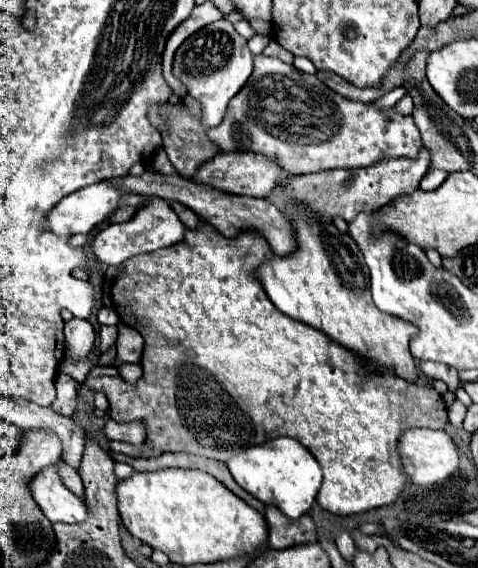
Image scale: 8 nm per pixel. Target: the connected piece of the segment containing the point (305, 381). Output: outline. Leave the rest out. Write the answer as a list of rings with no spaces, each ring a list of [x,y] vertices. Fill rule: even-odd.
[[[203,223],[197,231],[187,231],[185,239],[181,243],[173,245],[173,247],[167,247],[167,249],[155,251],[155,253],[135,255],[133,259],[127,259],[123,263],[125,271],[113,281],[111,299],[113,299],[113,307],[115,307],[117,315],[121,317],[121,321],[125,325],[135,327],[141,333],[141,337],[145,339],[145,351],[143,351],[143,359],[141,359],[143,377],[137,381],[137,387],[125,383],[121,377],[105,377],[105,375],[103,377],[87,377],[85,385],[89,385],[95,391],[105,391],[105,395],[109,399],[111,417],[115,421],[145,419],[145,423],[149,423],[149,441],[147,443],[159,447],[161,451],[185,451],[185,453],[203,455],[203,457],[217,459],[217,461],[227,461],[233,453],[239,453],[239,451],[243,451],[247,447],[253,447],[257,443],[265,443],[265,439],[269,441],[273,437],[285,435],[285,437],[293,437],[301,445],[305,445],[315,455],[315,459],[319,461],[319,465],[323,469],[323,485],[319,489],[317,503],[323,509],[327,509],[335,515],[355,515],[355,513],[365,513],[369,509],[393,505],[401,497],[401,493],[405,491],[405,487],[409,483],[409,477],[403,471],[401,455],[399,455],[399,449],[397,449],[399,437],[411,427],[445,429],[445,425],[447,425],[447,405],[445,405],[443,397],[433,387],[421,387],[417,383],[405,381],[399,375],[395,375],[393,369],[379,371],[367,359],[363,359],[361,355],[357,355],[357,353],[345,349],[343,345],[335,343],[333,339],[329,339],[319,329],[283,315],[269,301],[269,297],[263,293],[263,287],[257,283],[257,279],[254,279],[257,268],[272,255],[273,252],[269,249],[269,245],[261,239],[261,235],[257,235],[253,231],[245,231],[237,239],[227,239],[221,233],[217,233],[213,227]]]

